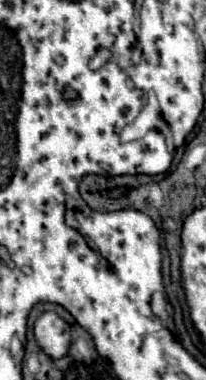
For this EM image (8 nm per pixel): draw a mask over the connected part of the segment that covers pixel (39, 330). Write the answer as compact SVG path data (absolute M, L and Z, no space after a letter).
M45 311L39 315L33 327L37 345L53 359L61 359L67 355L71 345L71 329L69 325L55 313Z

